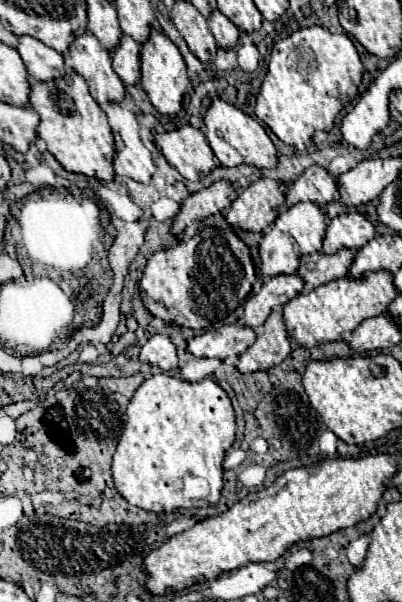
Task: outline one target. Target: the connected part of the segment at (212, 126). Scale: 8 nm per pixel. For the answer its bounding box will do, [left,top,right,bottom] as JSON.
[204,100,278,170]

